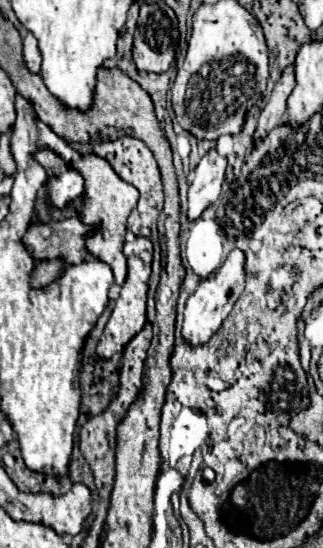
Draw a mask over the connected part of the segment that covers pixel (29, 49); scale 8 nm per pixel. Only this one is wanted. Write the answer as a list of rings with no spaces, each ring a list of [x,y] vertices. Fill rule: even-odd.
[[[30,32],[23,38],[23,58],[31,72],[37,72],[41,66],[41,52],[37,48],[37,40]]]

